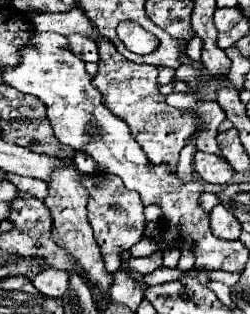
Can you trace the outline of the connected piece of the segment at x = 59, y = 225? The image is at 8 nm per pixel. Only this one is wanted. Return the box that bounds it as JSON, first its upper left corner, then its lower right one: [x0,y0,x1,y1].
[43,157,113,291]

